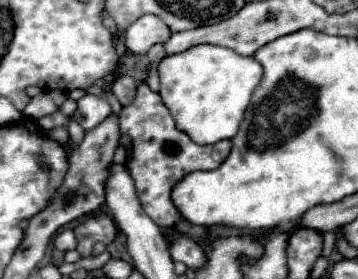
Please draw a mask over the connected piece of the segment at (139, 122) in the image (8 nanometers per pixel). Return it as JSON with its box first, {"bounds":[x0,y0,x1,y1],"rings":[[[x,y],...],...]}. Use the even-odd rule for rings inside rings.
{"bounds":[119,82,231,228],"rings":[[[145,82],[137,88],[133,104],[121,110],[119,126],[121,144],[127,150],[127,168],[135,180],[141,206],[145,214],[151,216],[151,220],[161,228],[173,226],[177,220],[181,220],[181,212],[171,200],[171,190],[175,188],[175,184],[191,172],[215,170],[217,166],[221,166],[221,162],[225,162],[231,152],[229,140],[221,140],[211,146],[199,146],[187,134],[179,132],[175,128],[175,120],[161,102],[161,96],[151,92]]]}

